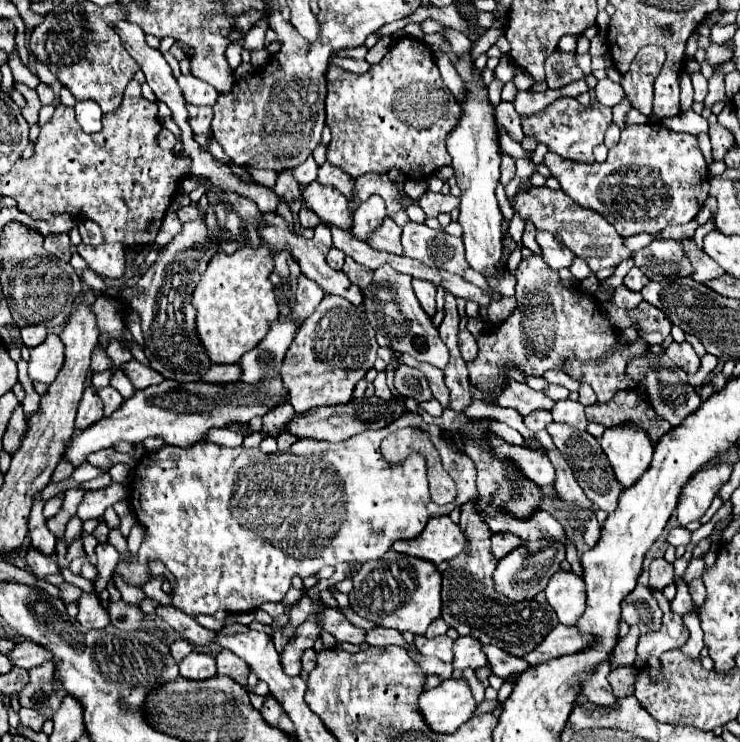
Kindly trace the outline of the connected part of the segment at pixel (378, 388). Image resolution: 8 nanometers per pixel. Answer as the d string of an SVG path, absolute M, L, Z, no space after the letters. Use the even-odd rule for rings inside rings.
M381 371L381 373L377 375L377 379L373 381L373 385L375 385L375 395L377 395L377 397L381 397L381 399L391 399L391 391L389 391L389 387L387 387L387 383L385 383L385 371Z

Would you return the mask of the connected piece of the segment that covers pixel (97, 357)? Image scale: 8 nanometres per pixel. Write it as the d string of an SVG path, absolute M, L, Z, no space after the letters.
M95 347L93 357L91 357L91 369L93 371L107 371L111 369L111 359L105 355L105 351L101 351L99 347Z

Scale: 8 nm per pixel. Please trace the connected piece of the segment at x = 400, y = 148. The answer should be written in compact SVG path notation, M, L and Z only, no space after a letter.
M399 37L387 51L381 63L373 65L363 75L353 75L341 67L329 67L327 73L327 127L331 129L331 143L327 147L327 161L343 167L353 179L365 173L387 173L399 169L411 179L425 179L437 173L441 167L451 165L451 157L445 149L445 135L457 125L461 117L461 105L443 85L439 69L433 61L433 51L409 37Z

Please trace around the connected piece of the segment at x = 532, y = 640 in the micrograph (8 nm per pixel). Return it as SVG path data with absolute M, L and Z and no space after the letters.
M469 501L467 505L461 507L459 527L467 539L467 549L455 559L447 561L447 569L441 573L443 577L441 617L461 637L471 635L473 639L479 639L483 645L497 645L499 649L515 657L527 655L527 651L533 651L541 643L541 639L545 639L559 625L553 607L537 601L515 603L495 593L491 575L497 567L497 561L491 555L491 541L489 541L491 531L485 519L477 513L475 501Z

